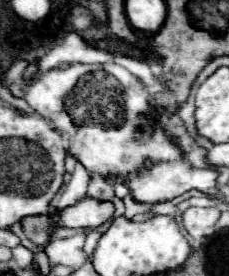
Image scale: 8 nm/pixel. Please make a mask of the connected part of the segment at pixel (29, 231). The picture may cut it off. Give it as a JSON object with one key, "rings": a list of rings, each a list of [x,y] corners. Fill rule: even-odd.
{"rings":[[[39,214],[39,216],[29,216],[29,218],[25,218],[25,220],[21,222],[21,226],[23,226],[25,234],[27,234],[35,244],[39,244],[39,246],[43,248],[43,246],[47,244],[49,236],[51,236],[51,226],[53,226],[53,222],[51,222],[51,218],[47,218],[45,214]]]}

